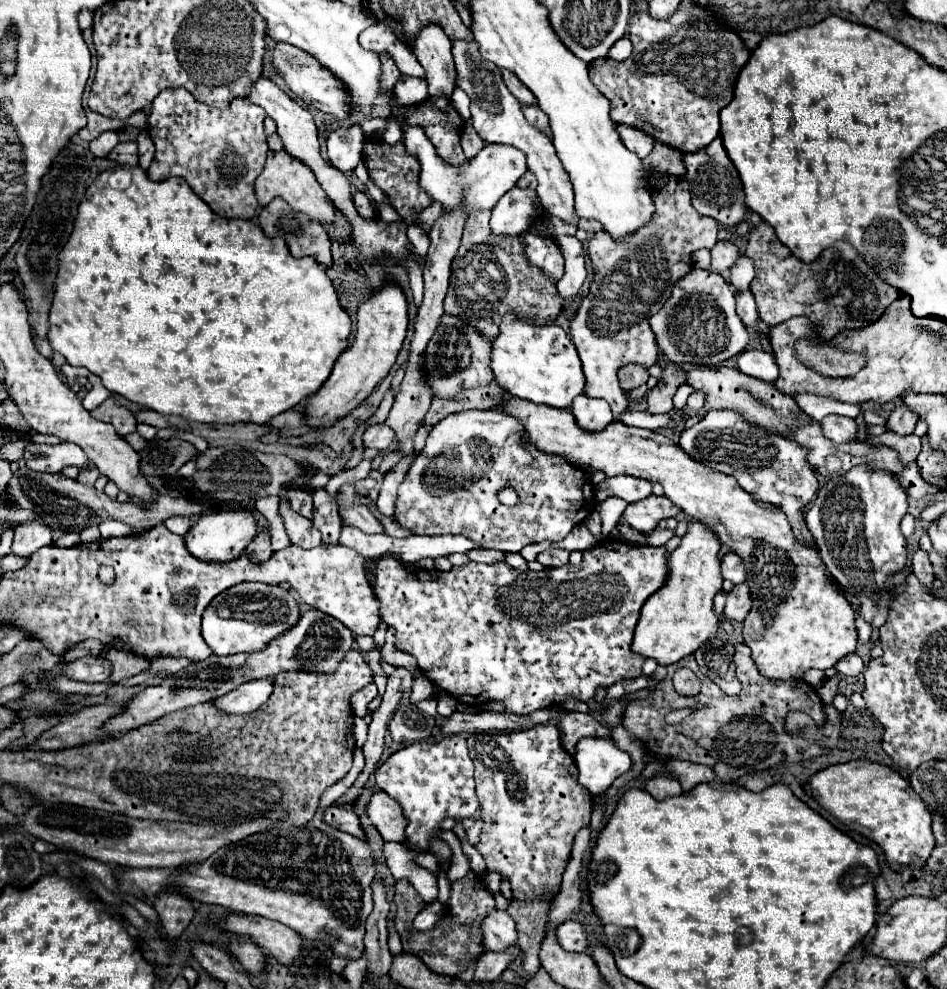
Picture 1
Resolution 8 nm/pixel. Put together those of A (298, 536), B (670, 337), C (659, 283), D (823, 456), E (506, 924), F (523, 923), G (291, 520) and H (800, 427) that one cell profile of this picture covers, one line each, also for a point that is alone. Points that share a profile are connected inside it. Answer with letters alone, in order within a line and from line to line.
A G
B
C
D H
E
F

